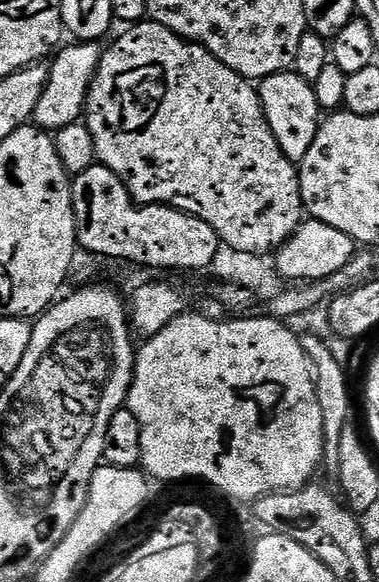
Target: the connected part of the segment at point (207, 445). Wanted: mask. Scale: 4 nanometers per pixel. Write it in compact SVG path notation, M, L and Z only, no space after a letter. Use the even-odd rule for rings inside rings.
M188 310L183 315L173 318L173 322L169 322L169 326L165 326L165 330L161 330L161 334L157 334L152 340L146 341L142 347L138 349L135 357L135 377L131 379L131 388L127 392L126 407L131 409L131 413L137 418L137 422L141 426L141 468L148 477L155 476L183 476L184 474L197 474L198 476L207 476L207 481L219 484L219 488L224 488L227 492L235 492L235 496L240 498L254 498L259 496L259 492L289 492L297 488L302 488L304 484L312 479L311 476L315 471L319 472L323 463L323 423L321 422L321 406L317 406L317 394L315 393L315 377L313 369L307 363L307 355L303 349L302 339L296 333L292 332L290 327L282 319L270 318L266 320L263 316L255 316L252 320L239 320L243 318L231 318L235 320L210 320L207 316L198 316L194 310Z

